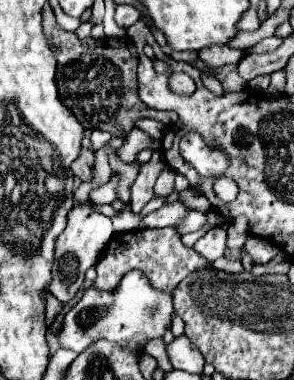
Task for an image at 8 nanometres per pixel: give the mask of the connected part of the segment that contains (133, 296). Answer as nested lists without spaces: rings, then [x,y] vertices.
[[[132,269],[122,277],[122,281],[112,293],[100,291],[96,287],[86,289],[76,307],[70,309],[70,313],[66,313],[64,327],[58,333],[58,341],[62,347],[70,347],[79,354],[98,339],[106,339],[142,357],[146,343],[164,337],[164,333],[170,329],[172,311],[172,293],[154,289],[142,271]]]

